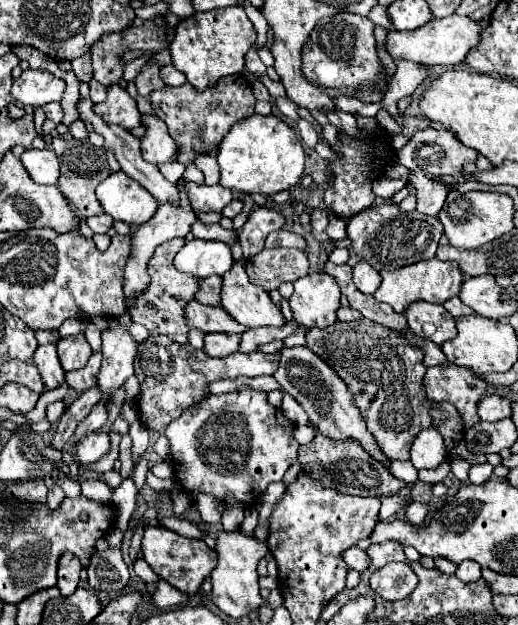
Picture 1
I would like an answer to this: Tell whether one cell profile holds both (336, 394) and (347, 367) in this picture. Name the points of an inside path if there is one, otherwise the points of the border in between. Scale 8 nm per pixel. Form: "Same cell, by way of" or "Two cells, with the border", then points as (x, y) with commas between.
Two cells, with the border (328, 364), (330, 368), (334, 369), (334, 372), (337, 372), (337, 375), (346, 384), (347, 389), (352, 393), (354, 404)

